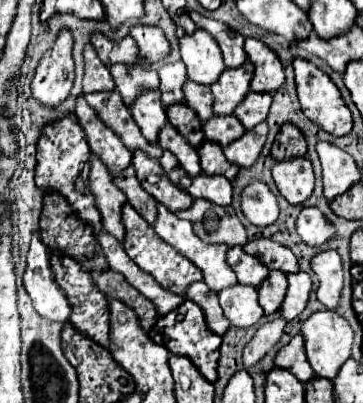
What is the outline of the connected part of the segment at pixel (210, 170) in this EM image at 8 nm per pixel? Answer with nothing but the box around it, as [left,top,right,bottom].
[198,141,240,181]

